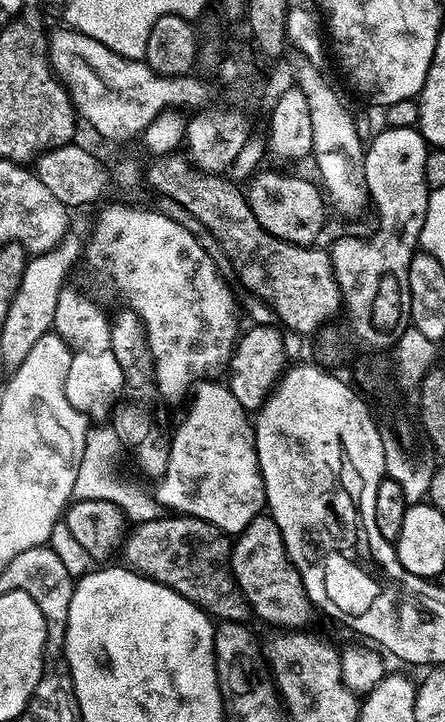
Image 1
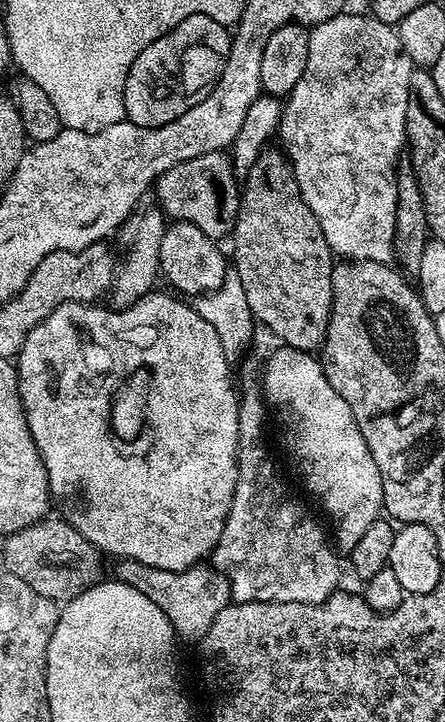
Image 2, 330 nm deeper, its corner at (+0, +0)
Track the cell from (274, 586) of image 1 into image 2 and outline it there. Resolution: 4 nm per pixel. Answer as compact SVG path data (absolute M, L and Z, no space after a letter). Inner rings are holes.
M123 558L117 559L115 564L115 579L134 586L134 590L141 594L146 594L146 598L150 598L150 602L154 602L154 606L158 606L158 610L162 610L166 618L170 618L170 626L181 641L198 642L206 634L210 622L214 622L218 610L222 610L230 602L228 579L222 572L217 572L204 562L186 570L158 570L148 568L146 562Z

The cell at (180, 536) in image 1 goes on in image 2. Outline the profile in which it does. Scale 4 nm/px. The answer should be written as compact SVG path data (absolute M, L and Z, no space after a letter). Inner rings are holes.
M45 518L7 537L3 541L4 564L11 575L22 578L22 582L38 590L42 598L67 602L105 579L105 557L99 548L78 534L78 530L74 530L74 526L70 526L67 520L52 519Z

